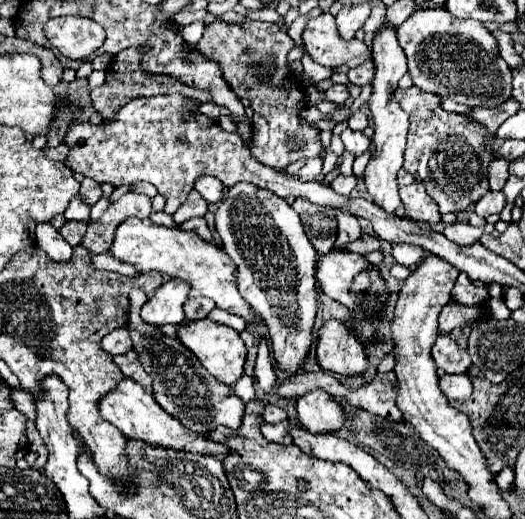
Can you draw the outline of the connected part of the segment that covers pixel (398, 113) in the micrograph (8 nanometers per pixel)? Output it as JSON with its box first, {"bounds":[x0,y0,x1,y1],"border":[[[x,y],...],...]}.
{"bounds":[365,23,407,211],"border":[[[381,23],[381,27],[373,33],[373,63],[375,63],[375,79],[373,79],[373,95],[369,99],[369,109],[375,119],[375,149],[377,155],[375,159],[369,161],[367,171],[365,171],[365,187],[369,195],[373,197],[373,203],[383,207],[385,211],[397,211],[401,207],[401,197],[399,197],[399,183],[397,183],[397,173],[403,167],[403,151],[405,151],[405,137],[407,137],[407,113],[401,111],[399,103],[393,99],[393,91],[397,89],[399,79],[407,73],[407,57],[405,51],[399,47],[395,29],[387,23]]]}

